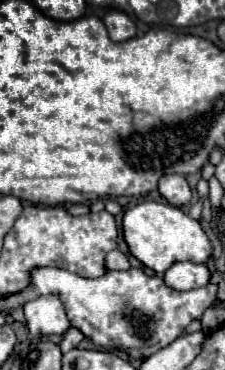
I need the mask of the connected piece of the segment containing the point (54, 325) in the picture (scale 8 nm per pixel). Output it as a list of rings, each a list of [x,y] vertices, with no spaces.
[[[39,296],[23,306],[27,328],[33,336],[53,336],[65,334],[71,326],[65,306],[57,296]]]

